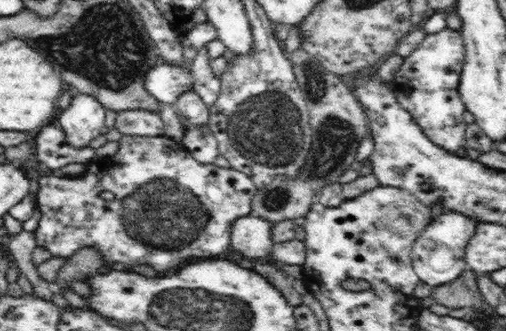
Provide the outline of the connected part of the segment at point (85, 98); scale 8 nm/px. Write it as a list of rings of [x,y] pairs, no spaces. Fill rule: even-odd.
[[[76,94],[71,98],[71,103],[64,109],[61,109],[57,118],[56,125],[64,131],[65,140],[73,148],[81,149],[90,155],[89,142],[96,136],[100,136],[100,130],[104,128],[105,107],[88,94]]]

